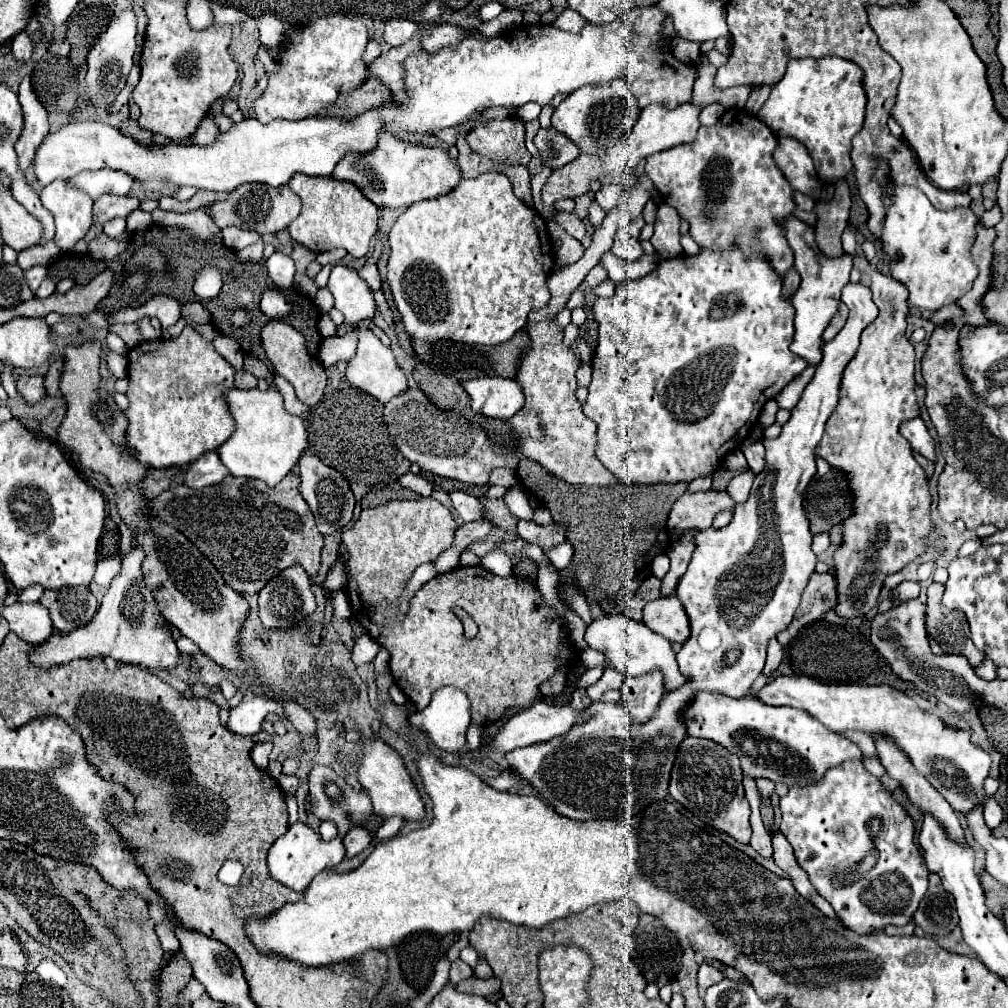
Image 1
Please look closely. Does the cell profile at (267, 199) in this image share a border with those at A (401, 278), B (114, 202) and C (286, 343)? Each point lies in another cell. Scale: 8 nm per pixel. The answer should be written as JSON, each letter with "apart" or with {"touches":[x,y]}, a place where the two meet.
{"A":"apart","B":"apart","C":"apart"}

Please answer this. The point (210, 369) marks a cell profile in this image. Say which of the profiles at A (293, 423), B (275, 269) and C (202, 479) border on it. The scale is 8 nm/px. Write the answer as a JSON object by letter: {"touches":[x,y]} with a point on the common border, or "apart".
{"A":{"touches":[230,416]},"B":"apart","C":{"touches":[200,456]}}

